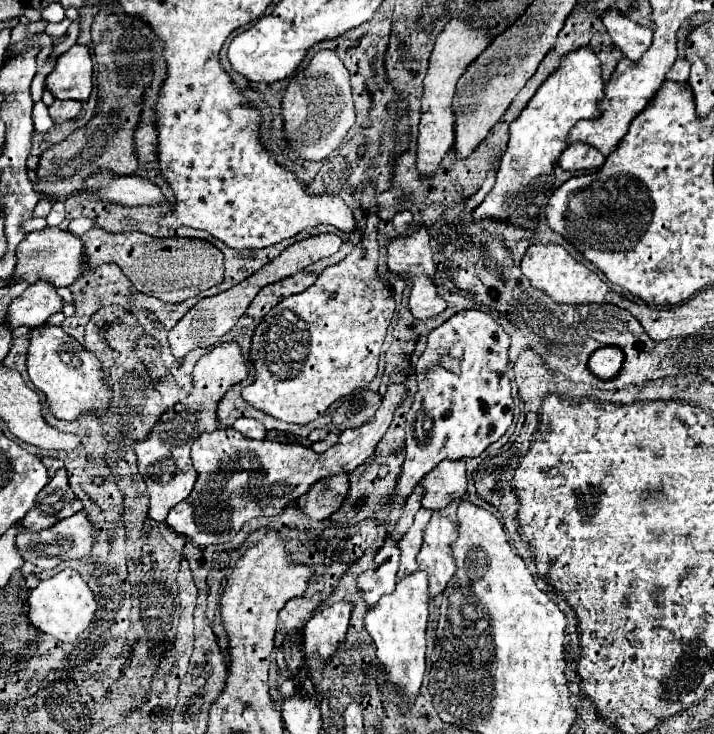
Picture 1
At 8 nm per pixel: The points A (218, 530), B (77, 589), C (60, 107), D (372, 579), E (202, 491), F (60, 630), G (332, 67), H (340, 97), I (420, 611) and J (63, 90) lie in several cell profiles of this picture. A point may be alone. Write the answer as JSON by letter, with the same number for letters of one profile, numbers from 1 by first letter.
{"A":1,"B":2,"C":3,"D":4,"E":1,"F":2,"G":5,"H":5,"I":6,"J":7}

